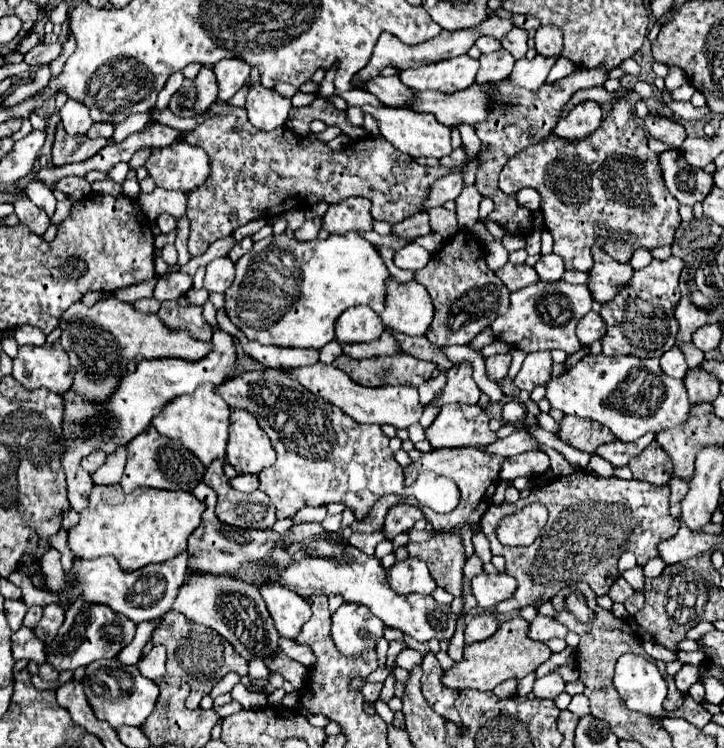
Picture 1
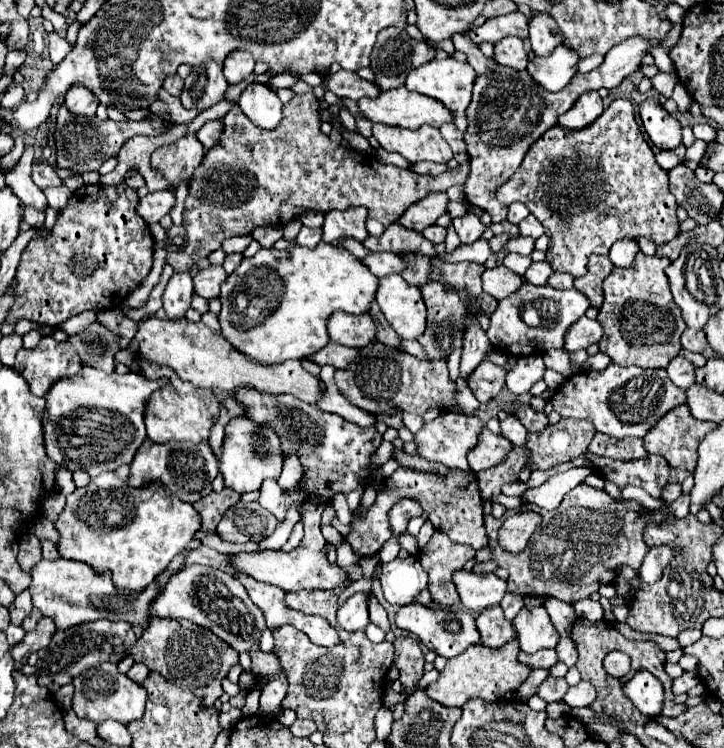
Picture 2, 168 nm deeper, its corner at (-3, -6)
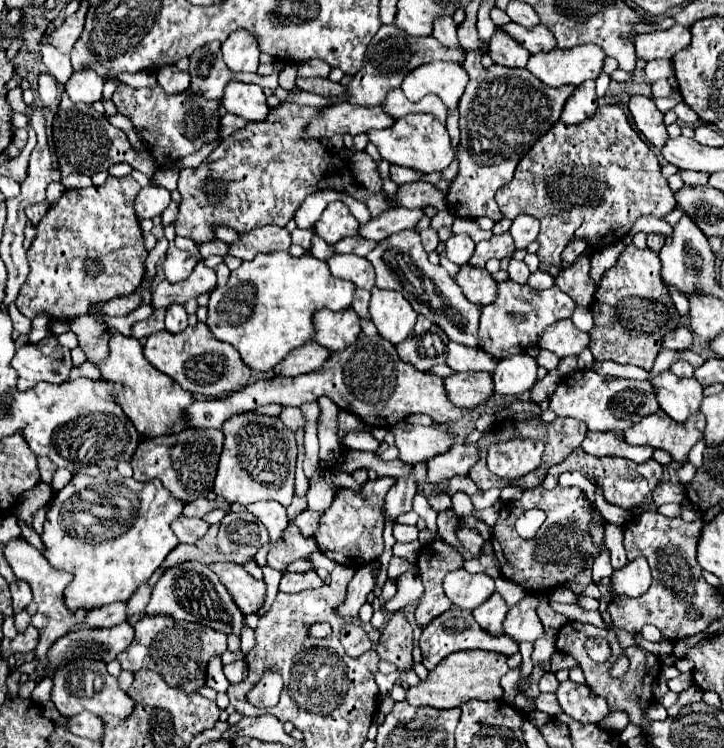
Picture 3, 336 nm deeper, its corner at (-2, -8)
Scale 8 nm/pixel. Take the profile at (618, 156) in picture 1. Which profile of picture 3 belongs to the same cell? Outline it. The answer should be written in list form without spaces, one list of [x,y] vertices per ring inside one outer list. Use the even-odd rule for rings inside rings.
[[[603,105],[593,117],[579,125],[565,125],[557,121],[519,161],[513,181],[503,185],[495,199],[503,217],[515,219],[521,213],[529,213],[541,221],[537,257],[541,263],[555,267],[563,267],[561,255],[571,239],[583,239],[587,243],[587,251],[595,253],[615,241],[621,241],[641,215],[665,219],[675,209],[673,191],[667,179],[661,175],[655,153],[645,141],[641,141],[619,105]]]

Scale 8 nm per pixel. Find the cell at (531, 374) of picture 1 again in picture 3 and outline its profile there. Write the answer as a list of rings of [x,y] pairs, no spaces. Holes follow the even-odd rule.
[[[519,353],[499,361],[497,369],[493,371],[495,379],[495,393],[499,395],[521,395],[529,391],[537,381],[537,361],[527,355]]]

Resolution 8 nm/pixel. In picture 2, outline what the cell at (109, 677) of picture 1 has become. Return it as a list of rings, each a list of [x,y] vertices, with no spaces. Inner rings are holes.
[[[102,663],[100,667],[86,669],[82,675],[72,679],[74,685],[74,697],[72,697],[72,711],[78,717],[86,717],[94,723],[114,719],[124,725],[130,721],[136,721],[144,715],[146,705],[146,689],[134,681],[130,681],[126,675],[122,675],[114,663]]]

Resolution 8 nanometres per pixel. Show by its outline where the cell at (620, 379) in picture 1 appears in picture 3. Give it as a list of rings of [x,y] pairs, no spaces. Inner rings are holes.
[[[575,371],[565,377],[555,393],[549,399],[549,409],[557,417],[573,417],[583,421],[589,431],[625,431],[645,419],[647,415],[659,411],[659,403],[655,399],[655,389],[649,381],[635,381],[623,377],[601,377],[595,371]]]

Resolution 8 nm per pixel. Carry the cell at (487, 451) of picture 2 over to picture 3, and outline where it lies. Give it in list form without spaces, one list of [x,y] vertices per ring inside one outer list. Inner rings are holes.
[[[477,443],[469,445],[455,445],[445,455],[437,455],[435,459],[427,461],[429,481],[437,483],[443,479],[451,479],[455,475],[467,475],[471,467],[479,461],[479,447]]]

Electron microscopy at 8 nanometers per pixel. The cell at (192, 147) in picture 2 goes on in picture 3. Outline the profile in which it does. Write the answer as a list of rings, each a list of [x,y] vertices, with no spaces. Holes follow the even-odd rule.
[[[119,85],[113,93],[111,101],[115,103],[117,111],[131,119],[135,129],[141,133],[143,141],[149,143],[151,157],[155,165],[165,167],[185,155],[191,155],[201,149],[203,143],[213,141],[219,135],[219,115],[217,115],[217,101],[203,99],[199,95],[189,97],[189,93],[167,95],[161,87],[155,89],[133,89],[129,85]]]

